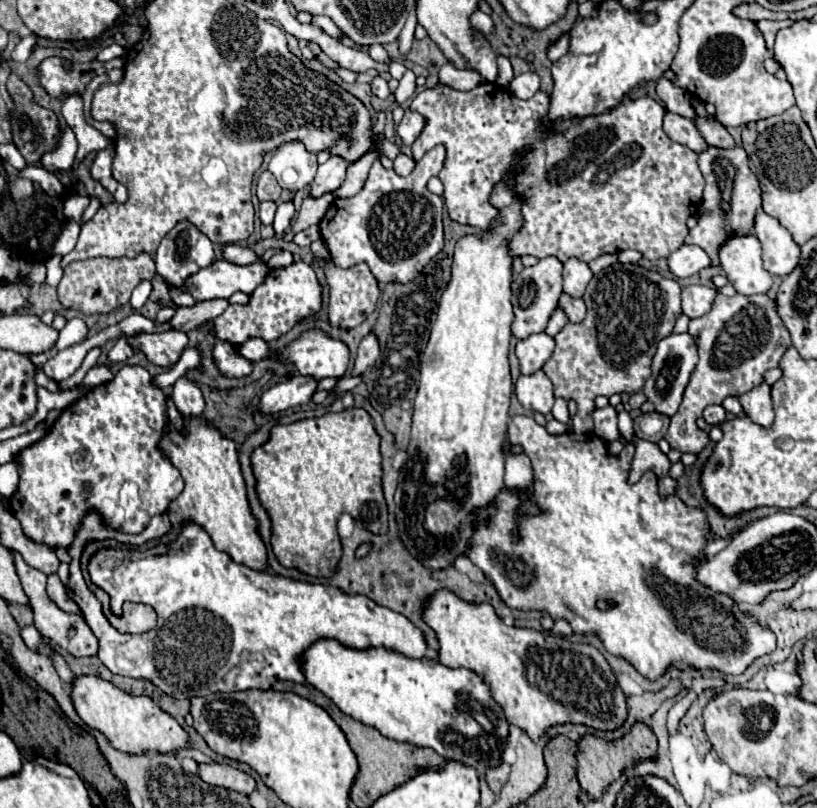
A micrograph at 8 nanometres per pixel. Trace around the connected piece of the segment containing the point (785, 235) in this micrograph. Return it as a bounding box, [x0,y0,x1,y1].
[754,213,800,277]

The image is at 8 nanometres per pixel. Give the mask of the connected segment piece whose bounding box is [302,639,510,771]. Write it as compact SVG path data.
M320 639L302 655L302 671L308 683L332 699L342 713L378 729L388 739L428 747L448 761L464 761L464 765L482 771L502 763L510 723L502 707L494 701L484 677L470 669L450 669L430 659L408 659L388 649L356 651L332 639Z

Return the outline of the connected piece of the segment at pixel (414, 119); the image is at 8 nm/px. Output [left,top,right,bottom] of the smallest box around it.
[398,109,424,147]

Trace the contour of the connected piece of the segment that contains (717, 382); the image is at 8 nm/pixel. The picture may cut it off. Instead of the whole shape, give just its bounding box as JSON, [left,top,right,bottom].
[666,295,790,455]

